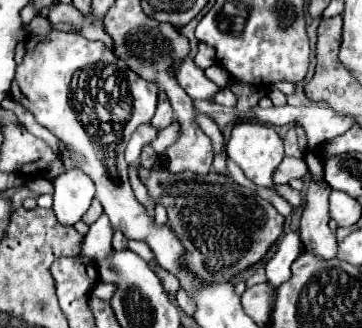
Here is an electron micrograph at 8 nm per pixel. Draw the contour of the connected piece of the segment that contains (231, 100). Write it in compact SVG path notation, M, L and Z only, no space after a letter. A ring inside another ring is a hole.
M225 87L221 93L217 93L217 95L213 97L213 101L219 103L219 105L225 105L225 107L235 107L235 105L237 105L237 97L231 93L229 87Z

